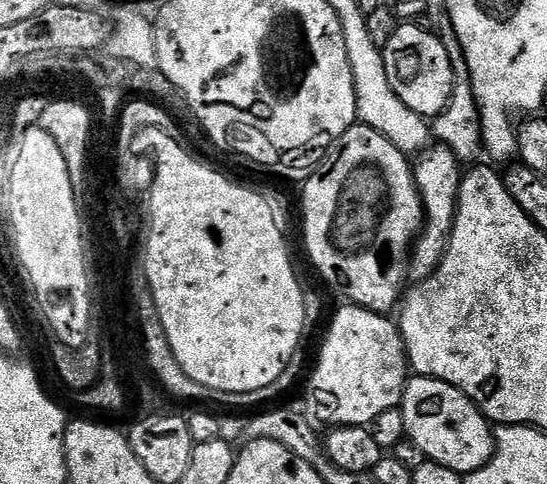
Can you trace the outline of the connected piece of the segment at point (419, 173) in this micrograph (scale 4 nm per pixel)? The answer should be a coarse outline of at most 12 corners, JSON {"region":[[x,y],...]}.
{"region":[[430,145],[416,159],[423,225],[414,279],[443,260],[457,215],[463,166]]}

